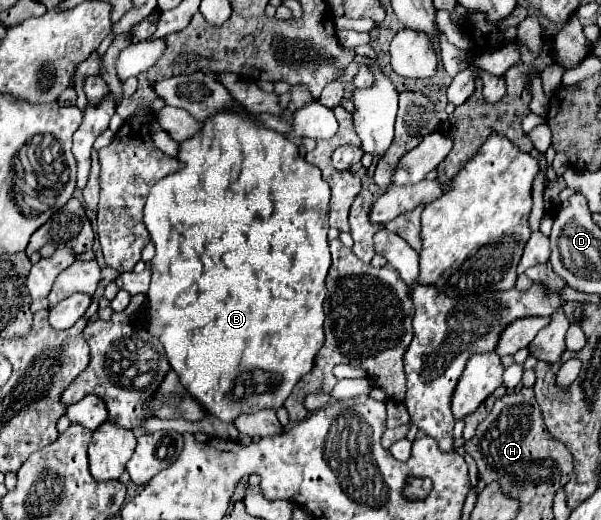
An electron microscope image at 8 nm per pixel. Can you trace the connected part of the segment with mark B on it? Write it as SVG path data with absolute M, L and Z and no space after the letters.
M221 110L213 114L213 118L207 118L203 122L203 128L179 144L179 154L183 168L175 174L165 176L159 180L145 202L145 228L151 236L151 242L155 244L155 256L151 260L151 288L147 292L149 300L149 332L155 334L161 344L165 346L165 354L171 362L171 368L179 374L181 384L187 388L187 392L203 404L203 408L217 416L223 422L233 422L241 414L253 414L263 408L277 410L283 406L285 398L291 394L293 386L299 382L303 374L307 374L313 368L313 358L317 350L323 344L323 300L325 300L325 278L327 270L331 266L331 256L327 248L327 230L329 230L329 198L331 188L323 180L321 170L317 166L311 166L301 154L295 142L281 136L275 130L265 128L259 120L253 120L253 116L245 110Z

